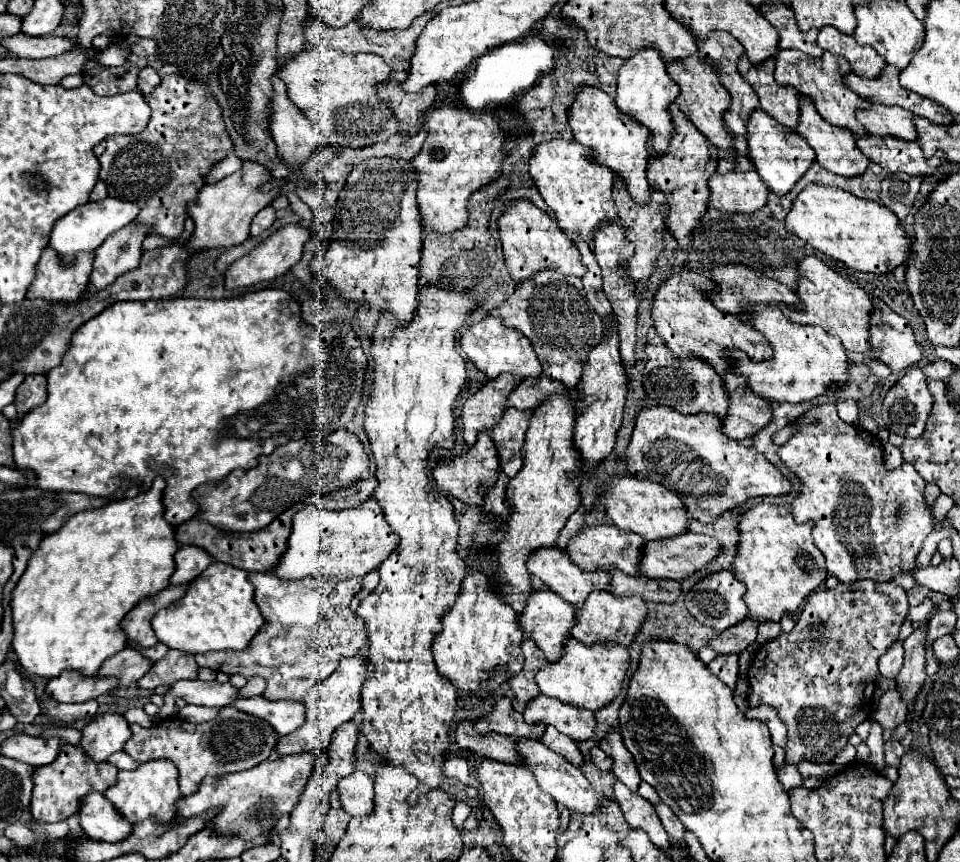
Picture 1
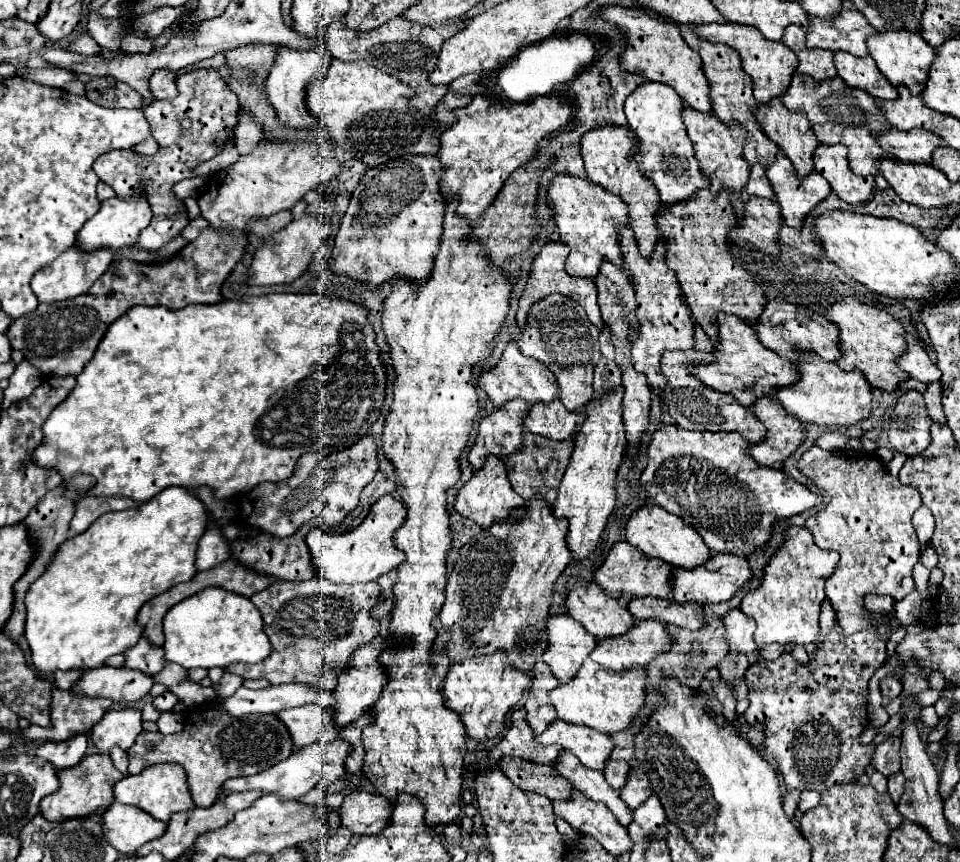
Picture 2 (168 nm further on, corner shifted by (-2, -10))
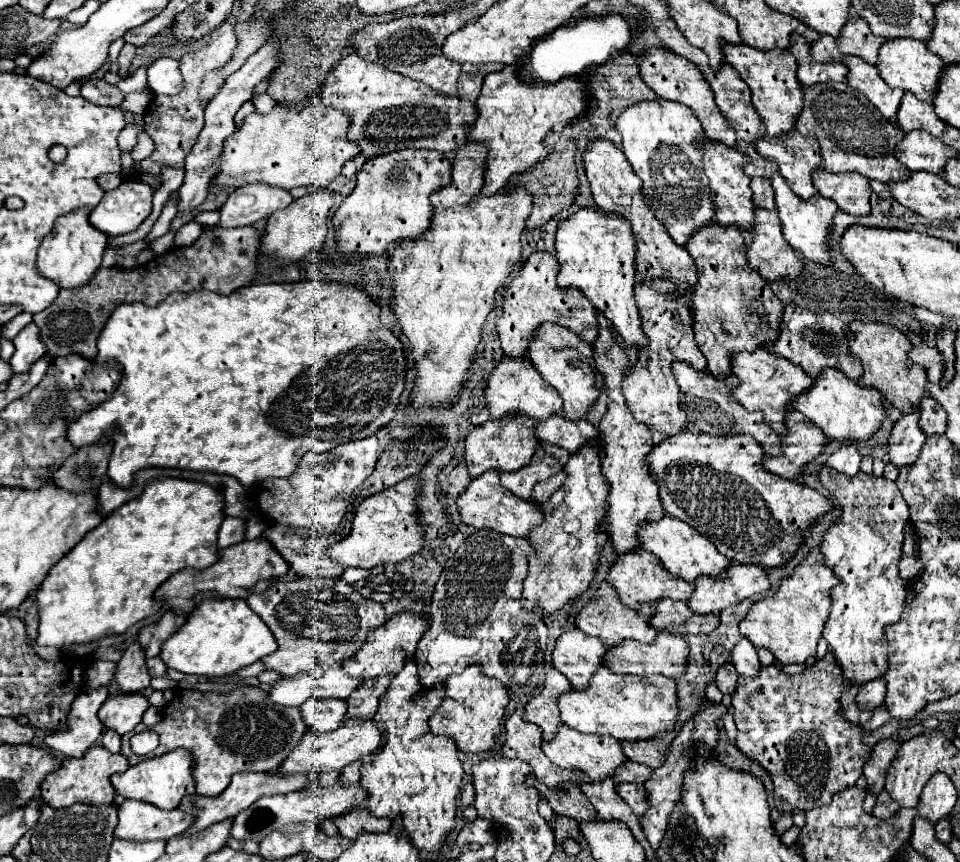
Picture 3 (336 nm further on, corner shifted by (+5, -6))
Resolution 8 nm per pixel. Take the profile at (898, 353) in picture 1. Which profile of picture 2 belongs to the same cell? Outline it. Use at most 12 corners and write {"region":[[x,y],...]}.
{"region":[[907,334],[901,370],[921,382],[939,382],[941,370]]}

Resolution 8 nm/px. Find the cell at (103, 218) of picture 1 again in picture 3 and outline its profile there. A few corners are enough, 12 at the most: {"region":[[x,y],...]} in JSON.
{"region":[[124,180],[90,212],[110,238],[134,232],[152,210],[144,182]]}

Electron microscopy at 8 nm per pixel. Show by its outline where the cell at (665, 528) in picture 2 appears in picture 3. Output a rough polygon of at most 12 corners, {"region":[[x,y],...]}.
{"region":[[678,518],[644,522],[642,550],[692,582],[730,566]]}

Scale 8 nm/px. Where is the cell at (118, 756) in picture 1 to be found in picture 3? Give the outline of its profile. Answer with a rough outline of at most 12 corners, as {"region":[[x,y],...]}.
{"region":[[106,730],[102,736],[104,748],[112,754],[120,752],[120,736]]}

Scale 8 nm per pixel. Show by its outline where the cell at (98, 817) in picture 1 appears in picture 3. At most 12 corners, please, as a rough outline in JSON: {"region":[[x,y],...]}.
{"region":[[148,802],[118,804],[120,840],[170,840],[188,828],[188,814]]}

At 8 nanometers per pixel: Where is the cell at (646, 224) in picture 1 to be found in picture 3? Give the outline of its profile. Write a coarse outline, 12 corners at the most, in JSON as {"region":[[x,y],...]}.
{"region":[[642,280],[634,294],[648,344],[626,370],[634,418],[678,434],[674,360],[706,368],[690,310],[672,282]]}

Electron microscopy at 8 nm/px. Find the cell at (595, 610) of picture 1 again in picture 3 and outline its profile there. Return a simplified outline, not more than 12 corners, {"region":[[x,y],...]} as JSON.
{"region":[[658,632],[654,644],[622,640],[604,666],[616,674],[684,672],[682,636]]}

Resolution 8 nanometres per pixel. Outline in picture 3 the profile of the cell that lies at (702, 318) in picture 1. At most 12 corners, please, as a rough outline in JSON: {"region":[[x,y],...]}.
{"region":[[766,348],[734,352],[732,396],[784,434],[812,378]]}

